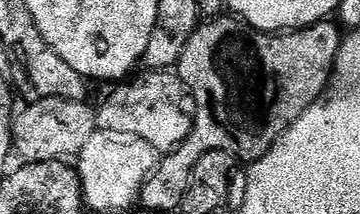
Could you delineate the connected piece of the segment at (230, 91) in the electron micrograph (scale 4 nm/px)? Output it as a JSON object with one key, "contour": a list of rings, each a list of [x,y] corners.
{"contour":[[[211,18],[194,30],[188,45],[184,45],[184,53],[180,53],[176,72],[182,78],[181,86],[186,86],[191,97],[202,106],[198,119],[196,115],[192,143],[198,149],[225,151],[235,160],[243,159],[243,164],[249,165],[306,112],[308,105],[322,96],[326,84],[330,82],[342,39],[338,36],[339,28],[330,21],[313,23],[311,27],[300,27],[297,31],[267,33],[243,25],[237,18],[222,18]]]}

